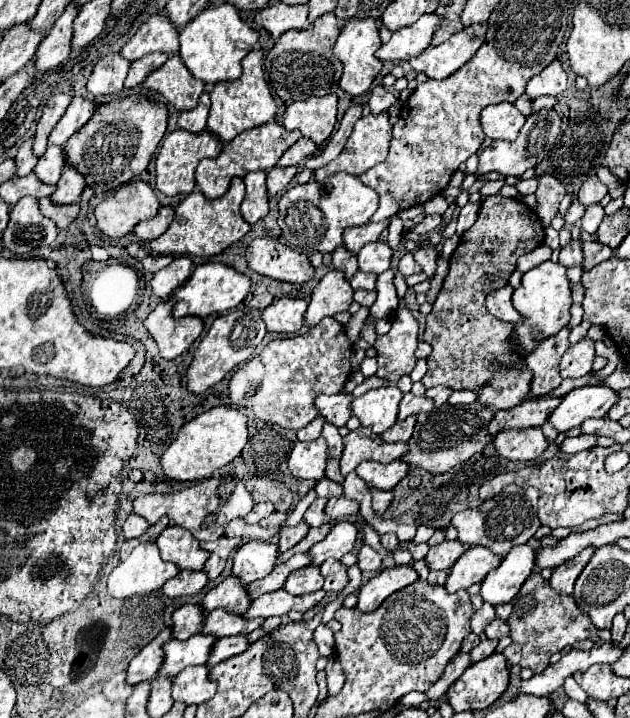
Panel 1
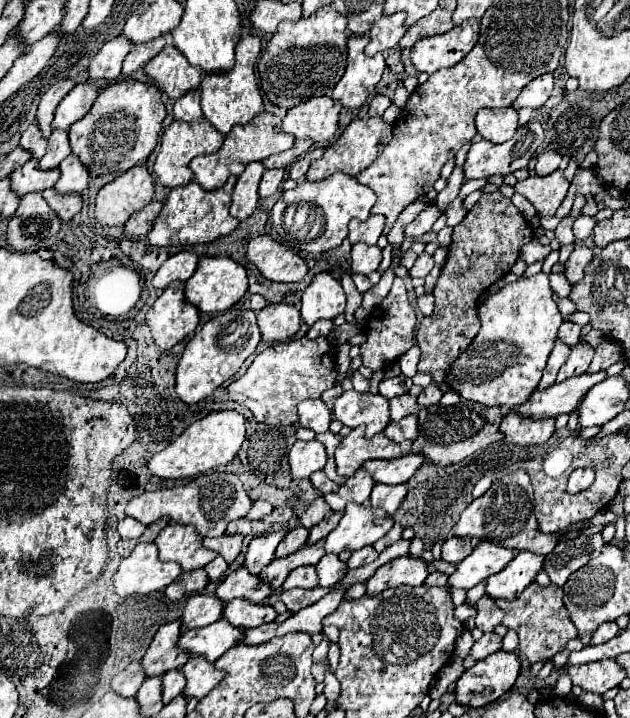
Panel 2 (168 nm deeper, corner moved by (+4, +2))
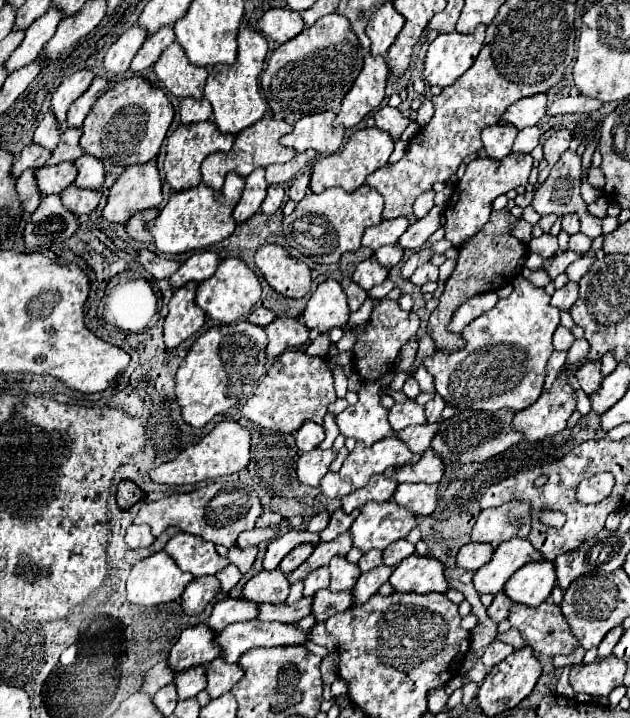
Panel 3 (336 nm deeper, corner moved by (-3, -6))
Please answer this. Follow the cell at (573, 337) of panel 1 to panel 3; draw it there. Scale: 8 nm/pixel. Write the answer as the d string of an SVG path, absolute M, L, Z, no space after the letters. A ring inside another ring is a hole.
M560 326L558 332L556 332L556 336L554 336L554 340L552 340L552 344L554 344L556 350L564 350L564 352L568 352L574 340L576 340L574 334L572 334L570 330L566 330L564 326Z

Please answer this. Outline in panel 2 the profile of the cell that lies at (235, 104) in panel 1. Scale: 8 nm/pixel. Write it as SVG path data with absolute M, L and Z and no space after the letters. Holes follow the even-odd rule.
M245 34L235 48L235 66L223 74L205 74L201 80L201 110L203 116L221 132L227 134L235 124L247 124L263 110L263 98L255 78L255 60L261 52L261 38Z

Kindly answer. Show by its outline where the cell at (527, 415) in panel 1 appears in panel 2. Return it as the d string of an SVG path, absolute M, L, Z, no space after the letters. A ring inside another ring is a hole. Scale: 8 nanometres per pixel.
M601 370L595 374L573 376L569 380L563 380L561 384L551 384L545 390L535 390L531 398L519 408L519 414L533 418L571 414L573 410L577 410L577 404L581 404L581 398L589 392L589 388L603 382L605 378L607 372Z

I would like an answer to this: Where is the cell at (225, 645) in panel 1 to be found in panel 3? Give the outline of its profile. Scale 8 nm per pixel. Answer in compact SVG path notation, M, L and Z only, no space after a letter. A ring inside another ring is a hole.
M382 564L382 566L378 566L378 568L362 574L362 576L358 578L354 590L352 590L352 594L354 594L354 604L352 604L352 608L354 608L354 606L362 606L372 594L376 594L378 588L390 578L392 570L394 570L394 568Z

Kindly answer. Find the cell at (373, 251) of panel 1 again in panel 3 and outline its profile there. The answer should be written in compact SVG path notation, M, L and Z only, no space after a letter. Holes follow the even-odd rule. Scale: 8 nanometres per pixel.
M370 256L368 260L360 262L352 276L352 280L364 290L370 290L372 286L382 284L386 278L388 278L388 270L378 262L376 256Z

